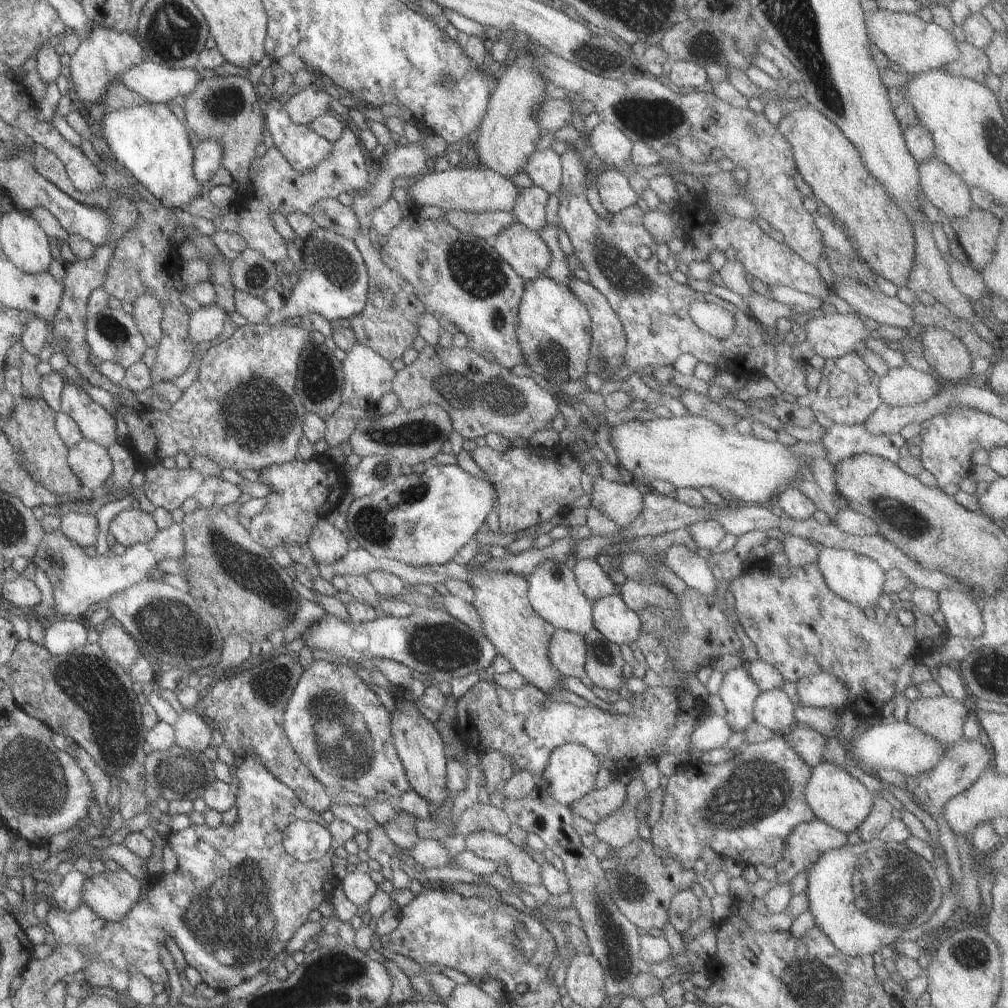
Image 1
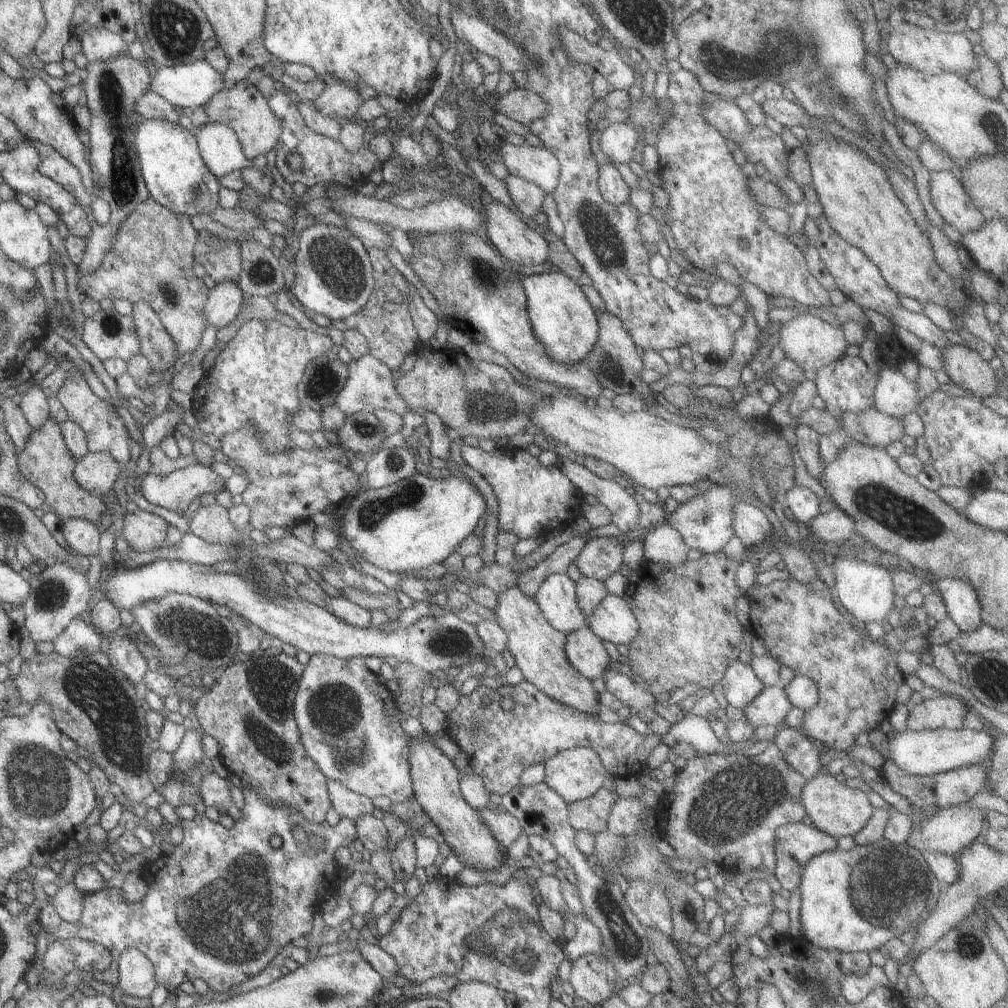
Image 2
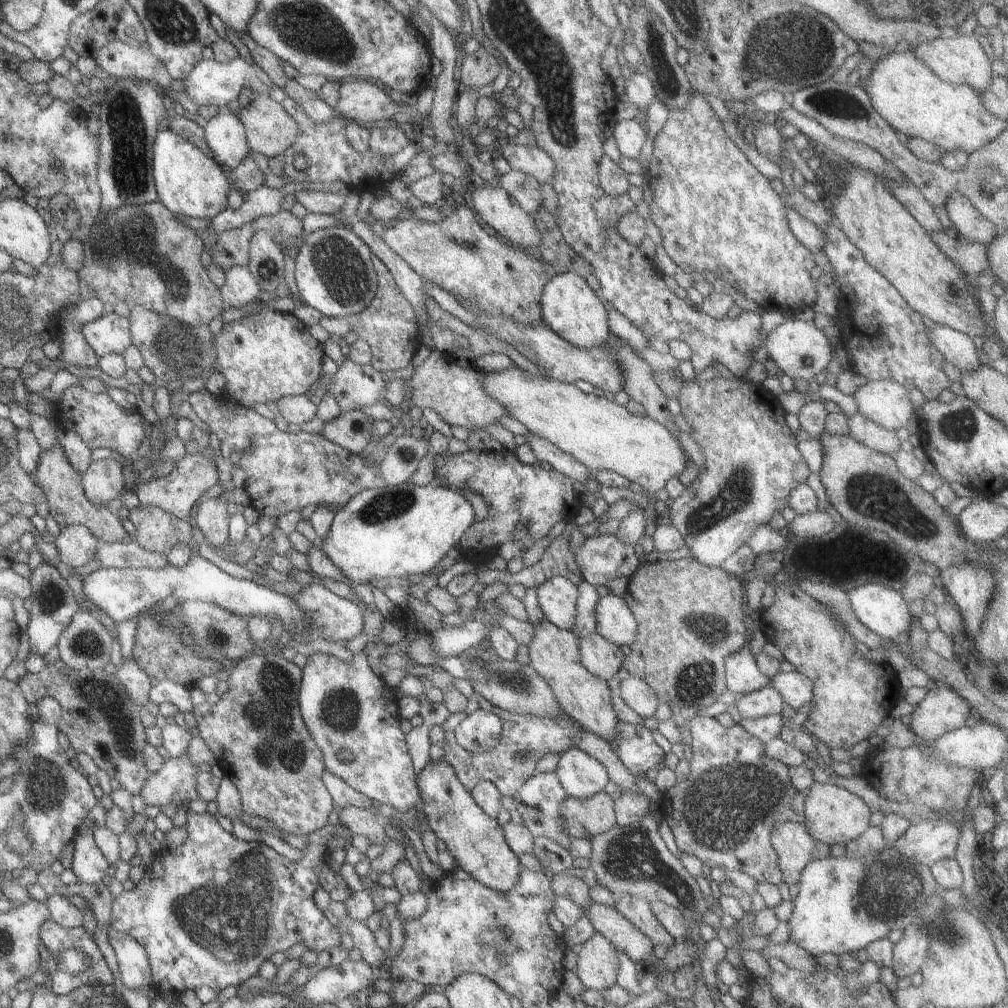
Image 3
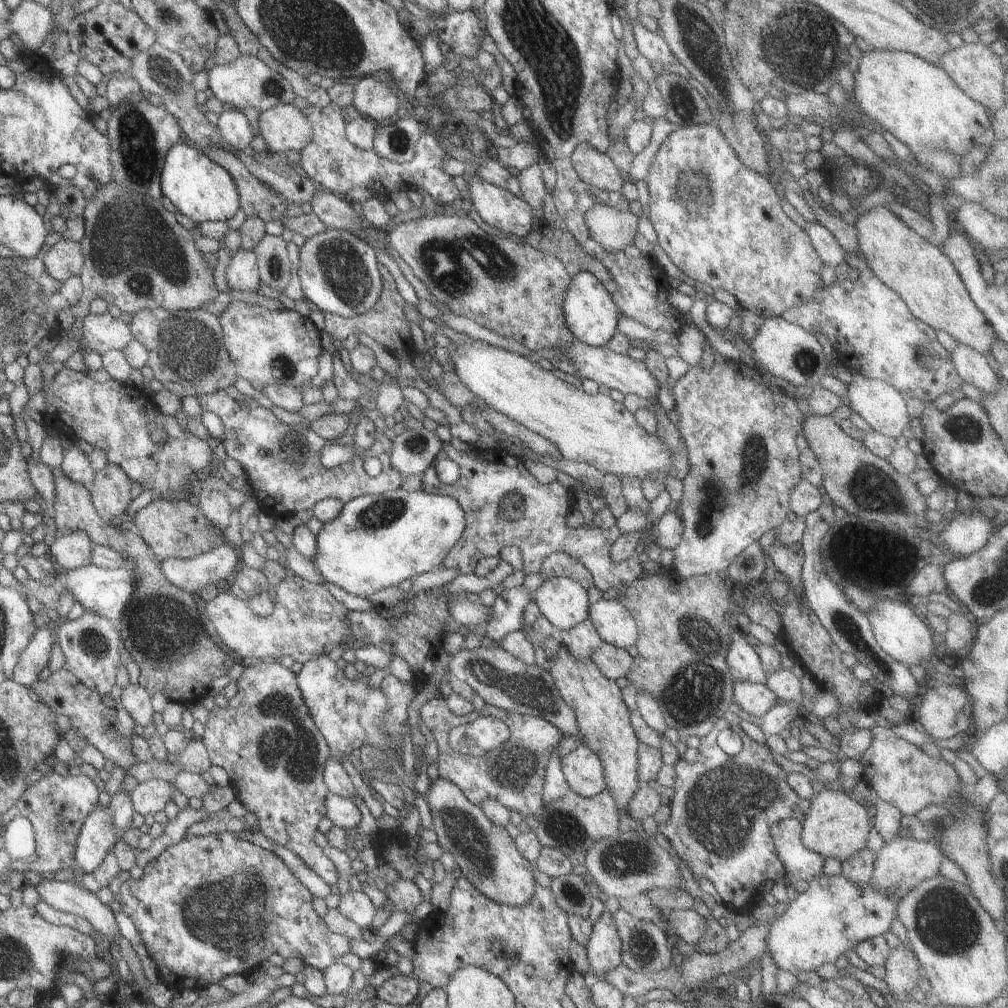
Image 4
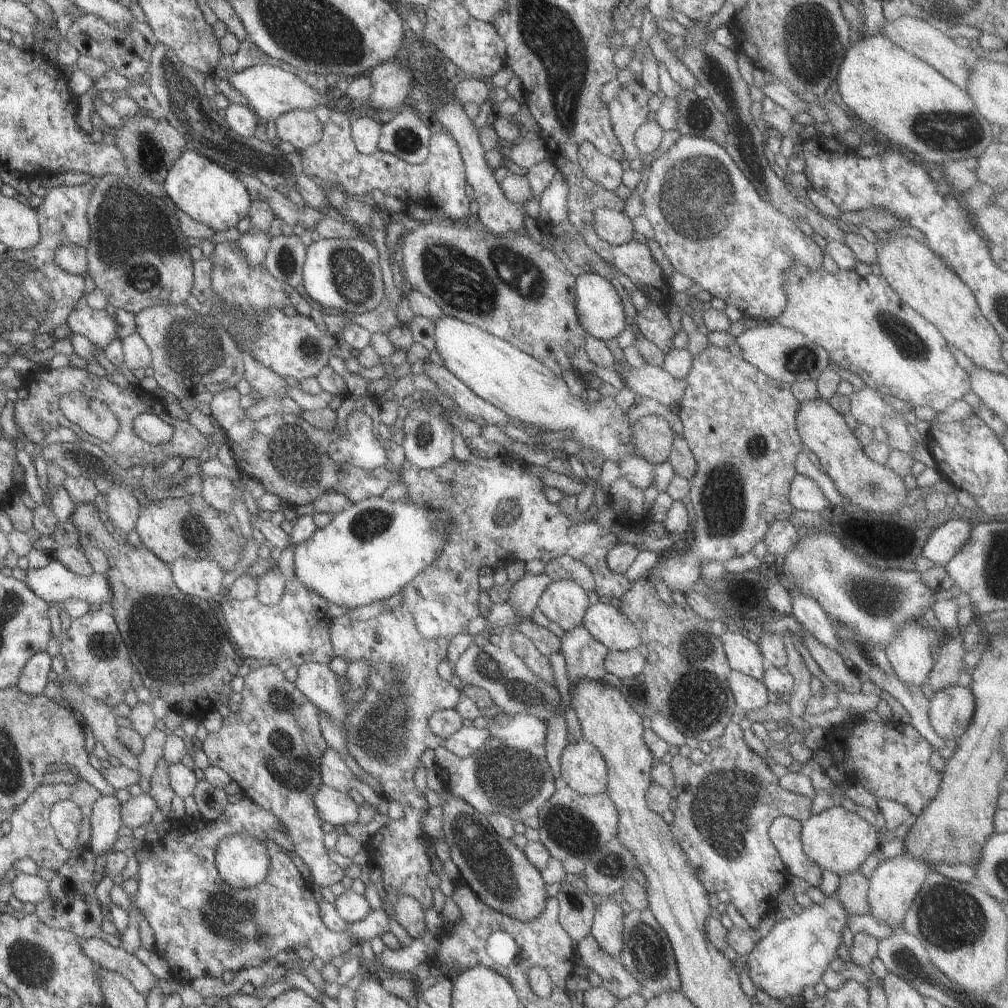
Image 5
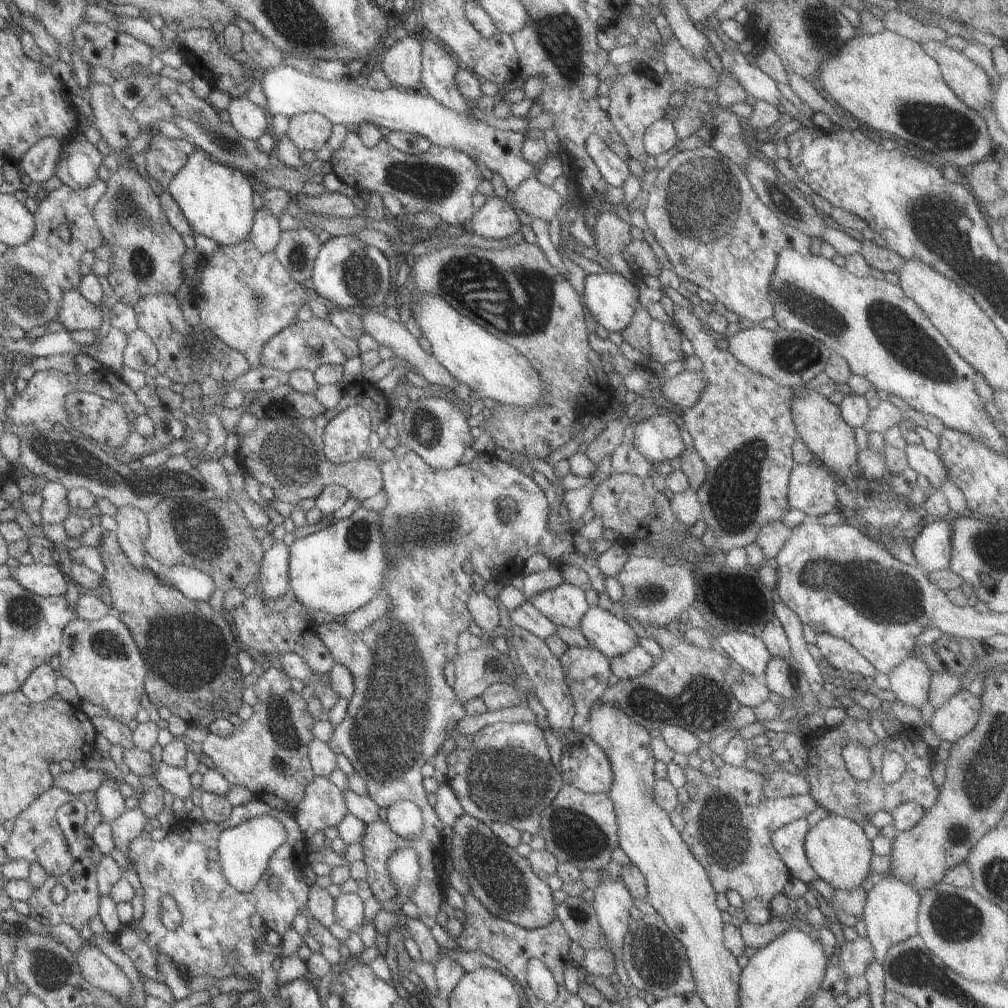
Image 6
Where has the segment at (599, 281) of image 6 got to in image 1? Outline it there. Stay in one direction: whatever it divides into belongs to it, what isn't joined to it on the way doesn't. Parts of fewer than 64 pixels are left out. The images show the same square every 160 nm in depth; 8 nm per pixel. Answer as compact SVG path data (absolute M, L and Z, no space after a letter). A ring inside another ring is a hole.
M539 276L526 282L517 306L515 338L523 356L523 367L547 382L577 381L586 373L589 342L589 316L585 306L569 292L566 284Z

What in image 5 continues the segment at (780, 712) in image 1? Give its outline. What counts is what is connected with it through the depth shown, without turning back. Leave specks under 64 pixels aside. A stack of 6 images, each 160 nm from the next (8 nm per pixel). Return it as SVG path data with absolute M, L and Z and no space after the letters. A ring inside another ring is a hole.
M730 670L726 681L734 698L734 708L740 713L765 706L769 691L763 686L761 679L757 680L746 674Z

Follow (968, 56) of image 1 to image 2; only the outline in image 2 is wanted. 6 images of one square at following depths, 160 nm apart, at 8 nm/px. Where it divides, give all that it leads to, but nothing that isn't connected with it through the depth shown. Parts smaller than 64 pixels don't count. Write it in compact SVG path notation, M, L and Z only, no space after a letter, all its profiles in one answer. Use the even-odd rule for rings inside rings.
M978 50L976 51L975 60L977 60L977 68L973 72L967 72L963 76L964 80L970 86L973 86L981 96L999 100L1002 82L996 64Z

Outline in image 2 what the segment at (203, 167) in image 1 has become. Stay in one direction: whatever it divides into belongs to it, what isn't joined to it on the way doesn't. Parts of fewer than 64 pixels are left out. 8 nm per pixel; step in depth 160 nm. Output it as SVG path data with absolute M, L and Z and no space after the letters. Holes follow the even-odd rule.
M208 122L192 132L201 162L211 176L219 179L232 171L250 166L250 161L243 156L237 136L231 132L231 128Z

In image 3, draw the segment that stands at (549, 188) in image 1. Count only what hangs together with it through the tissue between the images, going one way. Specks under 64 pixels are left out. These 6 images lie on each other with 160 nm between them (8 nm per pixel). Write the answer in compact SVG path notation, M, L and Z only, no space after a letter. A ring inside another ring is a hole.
M501 142L501 156L509 168L533 176L539 184L551 182L551 176L556 171L553 160L535 146L530 148Z

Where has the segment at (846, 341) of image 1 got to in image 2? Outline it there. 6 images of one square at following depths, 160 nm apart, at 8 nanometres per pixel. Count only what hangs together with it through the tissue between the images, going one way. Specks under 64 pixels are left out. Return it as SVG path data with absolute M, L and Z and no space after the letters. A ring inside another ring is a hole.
M805 313L780 324L776 346L781 348L785 358L793 361L801 370L811 370L811 372L819 370L821 366L830 364L833 360L837 360L841 355L850 351L839 326L833 326L833 324L828 324L818 317Z

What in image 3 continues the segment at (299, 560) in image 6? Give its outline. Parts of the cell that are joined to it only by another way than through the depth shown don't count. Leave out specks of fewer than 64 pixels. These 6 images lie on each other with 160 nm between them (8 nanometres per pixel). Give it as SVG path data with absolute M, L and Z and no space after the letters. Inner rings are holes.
M407 482L364 489L335 512L329 532L321 540L318 550L351 582L351 587L357 584L369 585L371 579L377 580L379 577L386 580L389 577L426 574L432 571L449 548L458 544L459 538L462 538L465 530L474 522L473 516L471 505L459 490L442 487L437 482L425 486L415 486Z

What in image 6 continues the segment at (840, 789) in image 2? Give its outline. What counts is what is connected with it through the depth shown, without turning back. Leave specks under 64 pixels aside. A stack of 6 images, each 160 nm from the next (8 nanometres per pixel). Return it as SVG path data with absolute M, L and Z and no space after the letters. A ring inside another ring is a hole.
M831 813L805 834L803 848L807 862L817 878L826 882L833 890L853 890L871 876L869 863L873 854L870 841L865 837L862 828L861 824L851 819Z

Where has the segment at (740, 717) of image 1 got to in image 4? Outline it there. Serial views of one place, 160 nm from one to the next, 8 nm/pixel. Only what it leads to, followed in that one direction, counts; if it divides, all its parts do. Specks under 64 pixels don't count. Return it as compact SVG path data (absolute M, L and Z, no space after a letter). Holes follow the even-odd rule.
M736 627L729 632L725 664L732 682L765 683L767 675L759 664L754 648L745 642Z

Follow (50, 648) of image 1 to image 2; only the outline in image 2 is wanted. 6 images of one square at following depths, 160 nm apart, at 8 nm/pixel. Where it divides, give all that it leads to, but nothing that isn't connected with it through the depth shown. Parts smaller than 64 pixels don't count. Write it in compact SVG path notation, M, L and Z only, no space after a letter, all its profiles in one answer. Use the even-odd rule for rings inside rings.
M80 617L71 620L61 634L57 634L51 643L53 651L65 658L82 656L99 649L102 636L93 630L89 624L85 624Z

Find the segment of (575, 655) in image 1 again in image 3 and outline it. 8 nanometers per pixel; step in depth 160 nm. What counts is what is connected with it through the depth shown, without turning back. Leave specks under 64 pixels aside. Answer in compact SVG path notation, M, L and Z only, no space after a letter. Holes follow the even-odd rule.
M595 632L576 637L579 664L591 675L606 682L622 668L624 655L619 647L600 638Z

